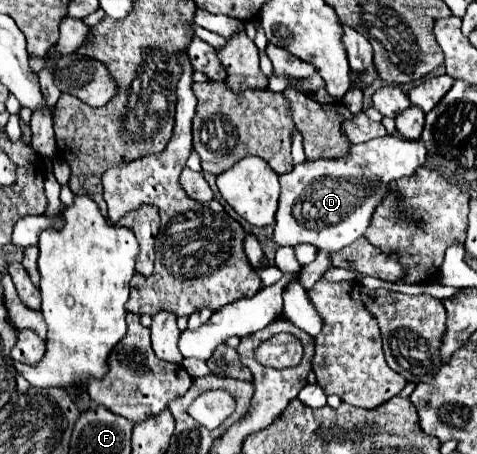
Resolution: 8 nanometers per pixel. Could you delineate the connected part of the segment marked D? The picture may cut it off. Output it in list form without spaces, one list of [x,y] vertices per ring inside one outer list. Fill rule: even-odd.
[[[385,135],[361,145],[353,145],[351,155],[345,159],[305,161],[279,177],[281,197],[273,241],[281,247],[311,243],[319,249],[317,259],[301,269],[303,273],[299,283],[305,289],[311,289],[317,277],[331,267],[329,253],[351,245],[367,231],[367,225],[371,225],[371,215],[385,195],[385,185],[401,177],[409,177],[423,167],[425,153],[425,145],[419,139],[409,141],[397,135]]]

